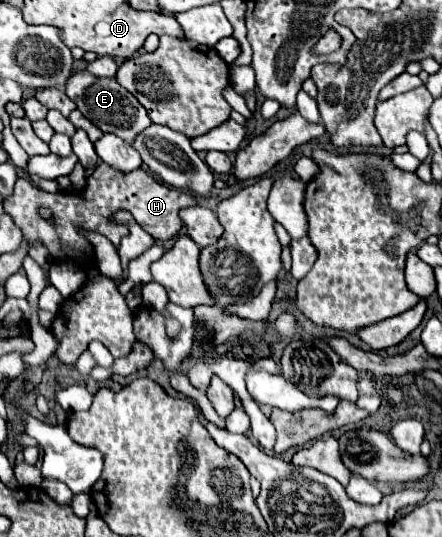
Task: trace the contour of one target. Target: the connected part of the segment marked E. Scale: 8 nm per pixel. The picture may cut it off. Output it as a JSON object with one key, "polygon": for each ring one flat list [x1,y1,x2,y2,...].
{"polygon":[[77,72,67,82,67,96,77,104,77,108,83,112,87,120,91,120,101,132,109,132,119,136,121,140,133,144,137,134,141,134,145,128,151,126,151,118,147,110,133,98,115,78,97,78,93,74]]}

